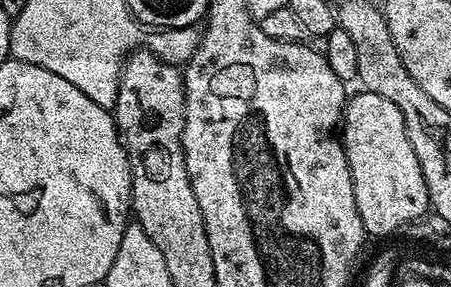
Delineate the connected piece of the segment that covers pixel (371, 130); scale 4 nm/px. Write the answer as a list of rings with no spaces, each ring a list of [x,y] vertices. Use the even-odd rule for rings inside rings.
[[[368,90],[358,93],[348,97],[341,123],[341,141],[353,176],[357,212],[361,212],[363,229],[368,235],[391,234],[402,226],[410,227],[428,213],[431,197],[397,104]]]

